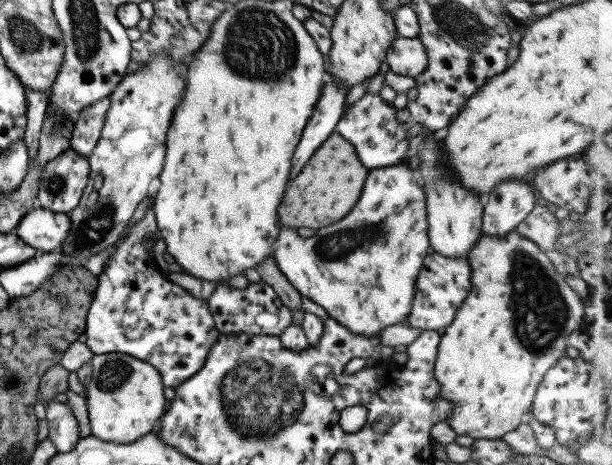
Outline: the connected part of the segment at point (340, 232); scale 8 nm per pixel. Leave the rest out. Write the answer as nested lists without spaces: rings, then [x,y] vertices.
[[[407,164],[370,169],[358,201],[346,217],[342,217],[338,223],[318,229],[308,238],[280,227],[271,257],[299,295],[320,305],[328,316],[344,326],[349,333],[376,338],[383,327],[403,323],[410,313],[415,279],[430,247],[425,217],[425,194],[412,181],[412,170]]]

